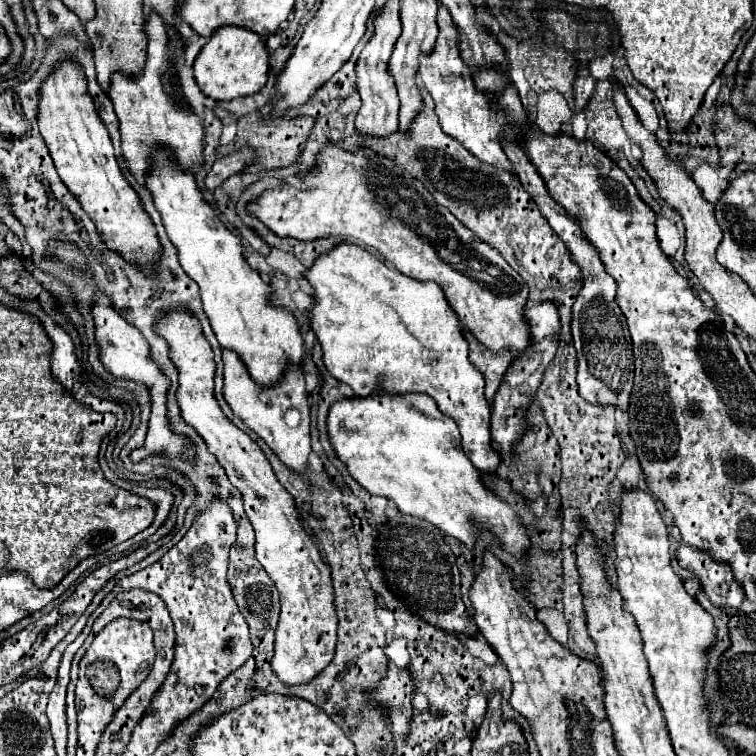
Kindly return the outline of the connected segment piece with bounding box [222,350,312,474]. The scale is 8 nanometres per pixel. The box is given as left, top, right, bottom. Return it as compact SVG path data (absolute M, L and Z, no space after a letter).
M224 350L224 400L232 408L232 412L250 428L254 430L270 448L272 452L290 466L290 470L306 470L310 448L310 404L304 384L302 370L294 368L288 370L282 382L270 390L260 388L250 378L246 366L232 350Z

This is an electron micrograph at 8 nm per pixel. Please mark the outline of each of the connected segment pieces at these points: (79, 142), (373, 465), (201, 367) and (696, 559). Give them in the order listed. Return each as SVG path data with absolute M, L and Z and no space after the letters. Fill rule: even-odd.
M72 58L56 62L40 86L38 128L56 164L58 176L76 196L80 206L86 208L86 214L92 218L100 240L108 250L118 252L120 258L130 262L142 274L156 274L160 270L162 244L158 242L154 222L148 218L136 190L126 182L116 162L110 134L106 126L102 126L102 118L98 118L94 98L90 98L86 74L82 74L82 68L76 66Z
M374 390L366 398L346 398L332 404L326 424L328 440L336 450L340 462L348 468L350 476L372 496L384 496L392 500L402 514L422 518L444 530L448 536L462 540L470 548L474 546L478 530L484 526L488 526L502 540L504 548L516 558L520 558L530 546L528 532L524 530L520 518L504 500L484 488L478 470L462 452L458 426L452 418L446 418L438 410L436 402L428 394L388 394L382 390Z
M178 310L162 316L156 332L170 344L170 358L180 372L180 386L176 394L182 418L204 438L208 450L218 458L230 482L242 492L246 516L256 530L256 560L280 592L282 610L276 626L272 670L288 686L310 682L330 664L336 648L338 620L330 568L324 562L310 526L306 526L306 520L298 514L294 500L278 482L260 446L238 426L234 426L220 410L214 398L214 354L202 336L198 320L192 314Z
M680 544L676 556L682 568L688 568L696 574L706 596L714 606L730 606L730 608L740 606L744 598L744 590L742 586L738 586L738 582L734 582L734 574L730 574L730 566L722 562L714 562L714 558L710 558L704 550L686 544Z

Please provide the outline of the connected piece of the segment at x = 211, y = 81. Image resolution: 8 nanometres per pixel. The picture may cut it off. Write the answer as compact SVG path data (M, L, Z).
M238 26L218 28L194 60L194 78L200 90L214 100L234 100L256 94L268 78L268 52L264 40Z

